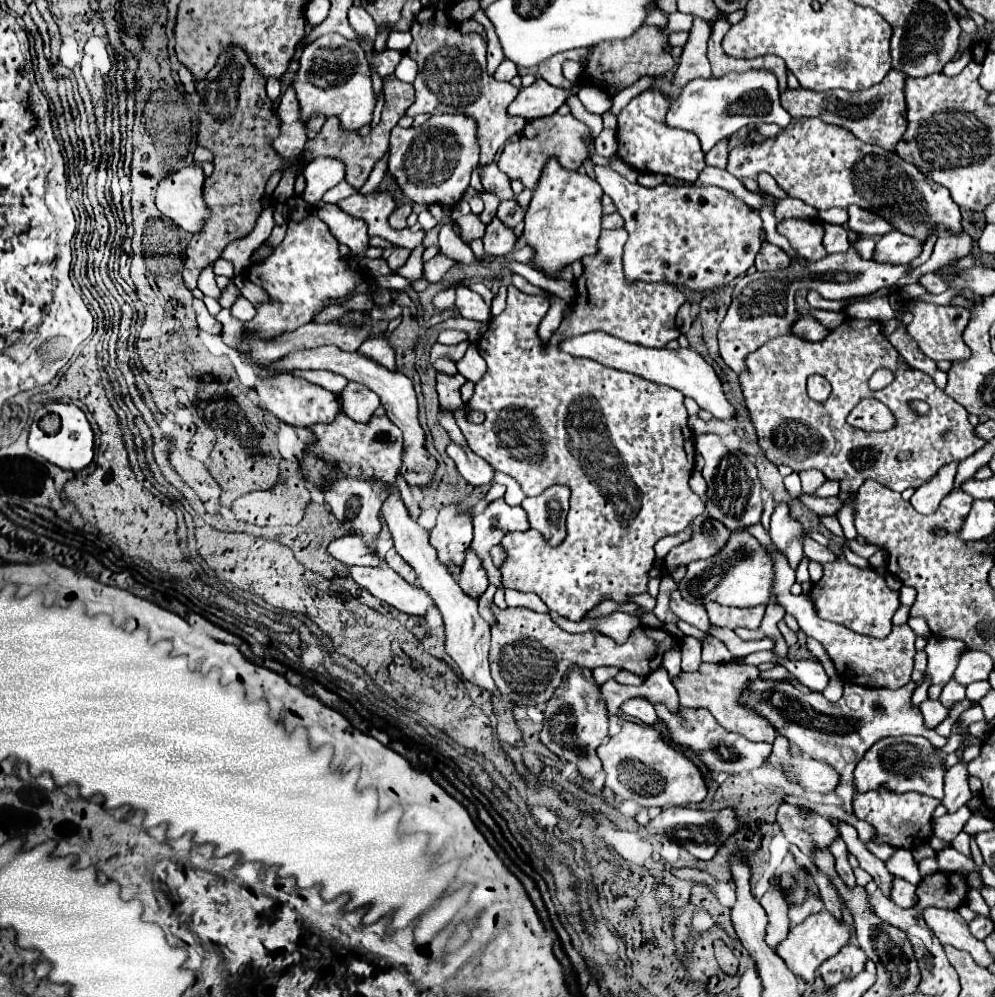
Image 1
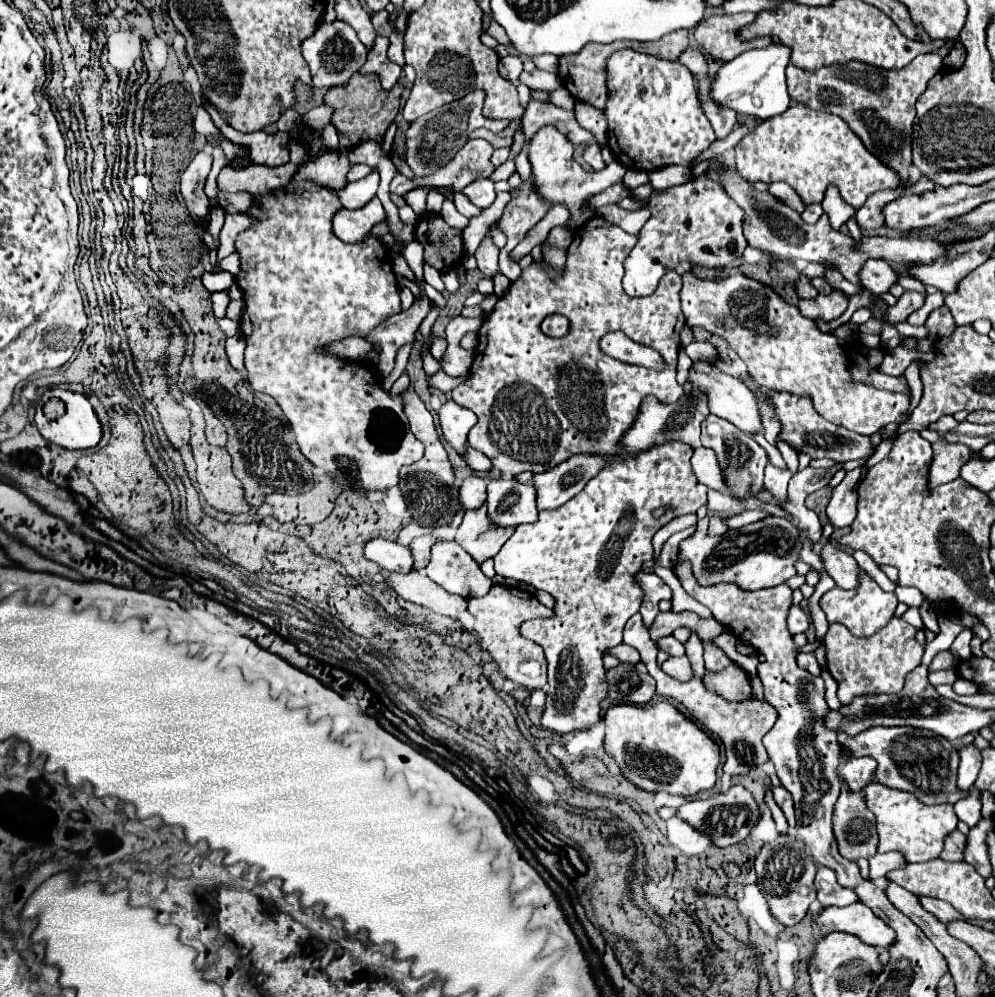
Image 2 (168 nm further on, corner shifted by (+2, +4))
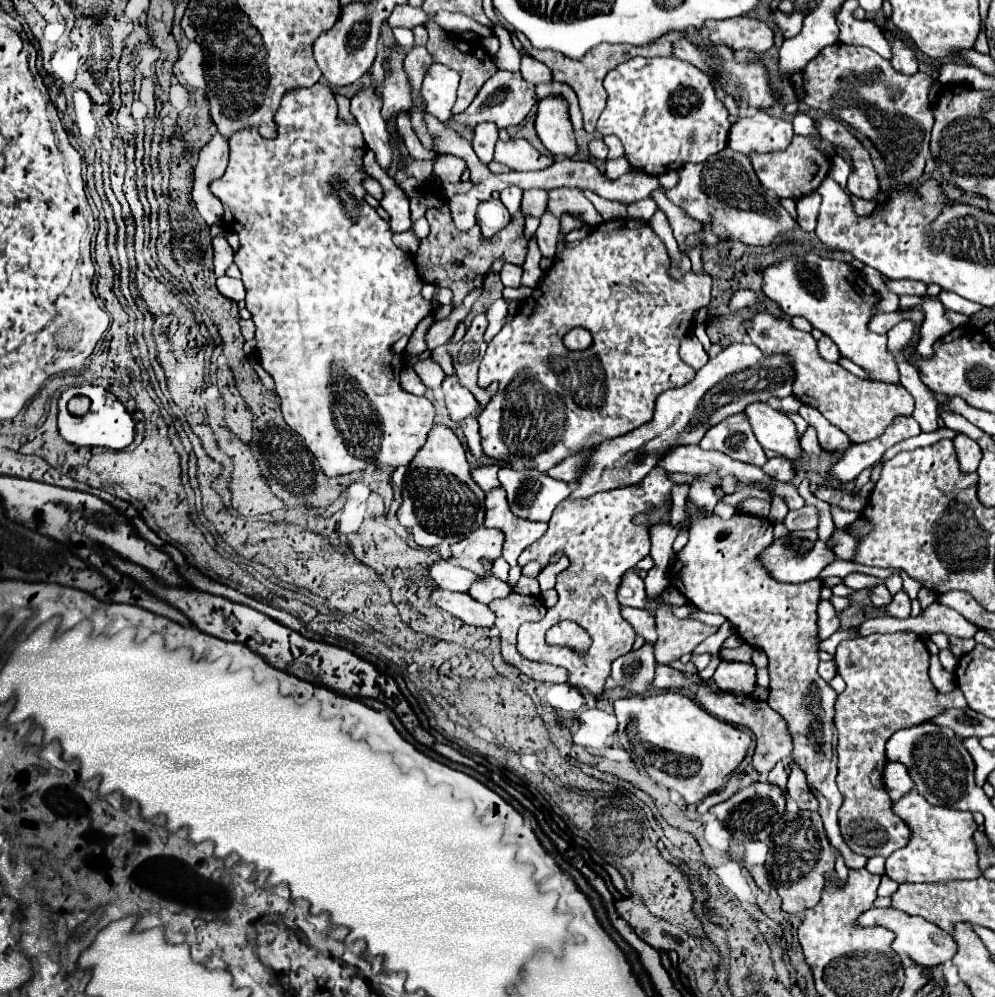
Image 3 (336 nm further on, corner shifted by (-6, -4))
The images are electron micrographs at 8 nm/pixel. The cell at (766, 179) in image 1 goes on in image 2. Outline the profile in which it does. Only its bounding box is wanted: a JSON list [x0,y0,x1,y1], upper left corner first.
[769,183,805,213]

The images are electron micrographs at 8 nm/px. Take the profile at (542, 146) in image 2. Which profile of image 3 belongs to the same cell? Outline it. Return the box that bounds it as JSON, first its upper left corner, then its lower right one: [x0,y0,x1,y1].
[535,97,579,159]

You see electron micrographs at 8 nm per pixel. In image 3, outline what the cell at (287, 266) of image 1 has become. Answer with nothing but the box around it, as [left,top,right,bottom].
[211,83,433,477]

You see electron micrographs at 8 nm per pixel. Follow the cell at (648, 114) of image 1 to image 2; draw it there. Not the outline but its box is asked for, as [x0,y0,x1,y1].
[603,49,717,171]

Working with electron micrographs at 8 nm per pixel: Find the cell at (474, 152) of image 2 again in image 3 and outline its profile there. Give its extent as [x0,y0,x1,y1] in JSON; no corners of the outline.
[472,123,499,165]

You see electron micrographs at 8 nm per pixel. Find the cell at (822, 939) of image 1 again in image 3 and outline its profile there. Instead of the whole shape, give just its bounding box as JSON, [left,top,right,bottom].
[855,907,957,967]

